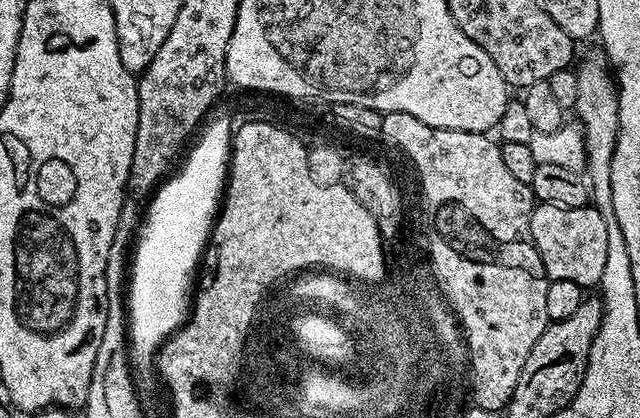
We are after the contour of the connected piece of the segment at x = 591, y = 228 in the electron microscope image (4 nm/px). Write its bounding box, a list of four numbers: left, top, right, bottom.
[531,202,609,290]

